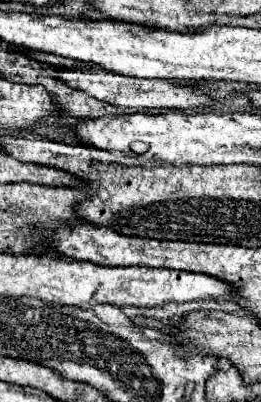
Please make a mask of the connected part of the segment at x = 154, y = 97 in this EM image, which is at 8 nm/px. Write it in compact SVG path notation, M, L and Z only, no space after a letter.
M28 50L28 56L38 60L40 64L46 64L54 68L50 78L56 78L60 82L66 82L68 86L74 86L92 98L98 98L102 102L108 102L112 106L126 106L126 108L176 108L176 110L186 110L194 108L200 104L216 104L210 96L206 96L200 90L190 90L184 88L182 84L176 84L172 80L148 80L148 78L134 78L134 76L120 76L106 72L94 64L84 64L84 62L72 62L68 58L56 56L56 54L42 54L42 52L32 52Z

